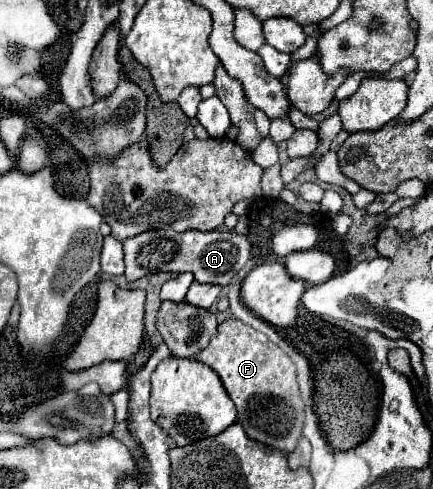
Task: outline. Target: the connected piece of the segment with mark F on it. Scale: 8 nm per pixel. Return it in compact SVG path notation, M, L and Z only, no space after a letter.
M229 317L217 327L217 335L197 355L197 361L211 367L221 377L239 411L237 421L243 425L249 439L283 453L295 449L305 423L305 405L297 385L297 369L281 347L241 319Z

